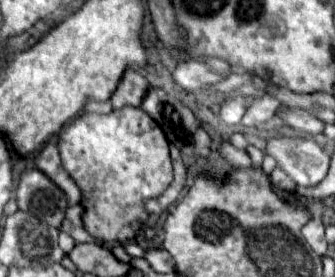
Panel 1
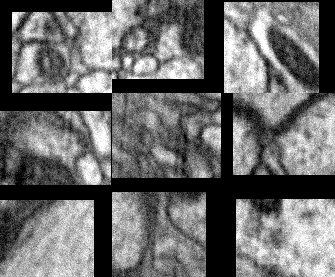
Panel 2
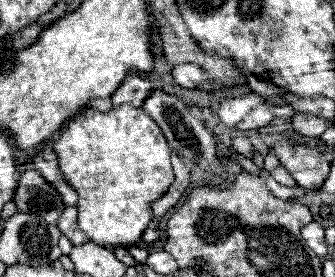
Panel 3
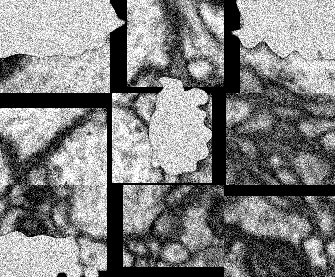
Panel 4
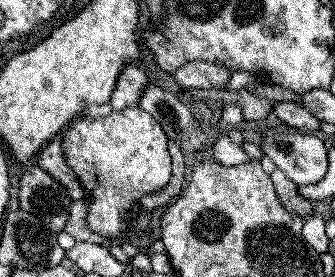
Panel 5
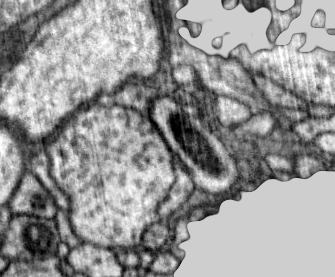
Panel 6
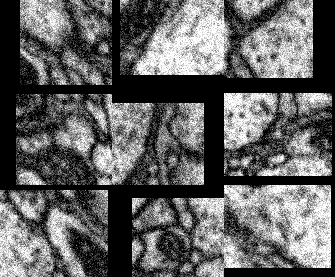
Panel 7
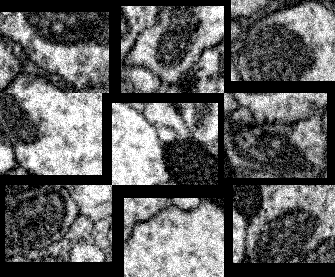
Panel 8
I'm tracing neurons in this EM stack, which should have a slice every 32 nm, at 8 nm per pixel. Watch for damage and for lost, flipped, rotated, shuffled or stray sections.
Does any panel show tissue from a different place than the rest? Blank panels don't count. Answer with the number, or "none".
8

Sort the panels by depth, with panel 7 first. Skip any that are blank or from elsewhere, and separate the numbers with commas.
7, 2, 6, 4, 3, 1, 5

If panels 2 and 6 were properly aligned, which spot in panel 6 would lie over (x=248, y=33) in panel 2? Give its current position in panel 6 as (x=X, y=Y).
(x=153, y=124)

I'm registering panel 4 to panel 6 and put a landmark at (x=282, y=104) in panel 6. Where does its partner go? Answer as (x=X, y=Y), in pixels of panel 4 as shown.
(x=285, y=104)

